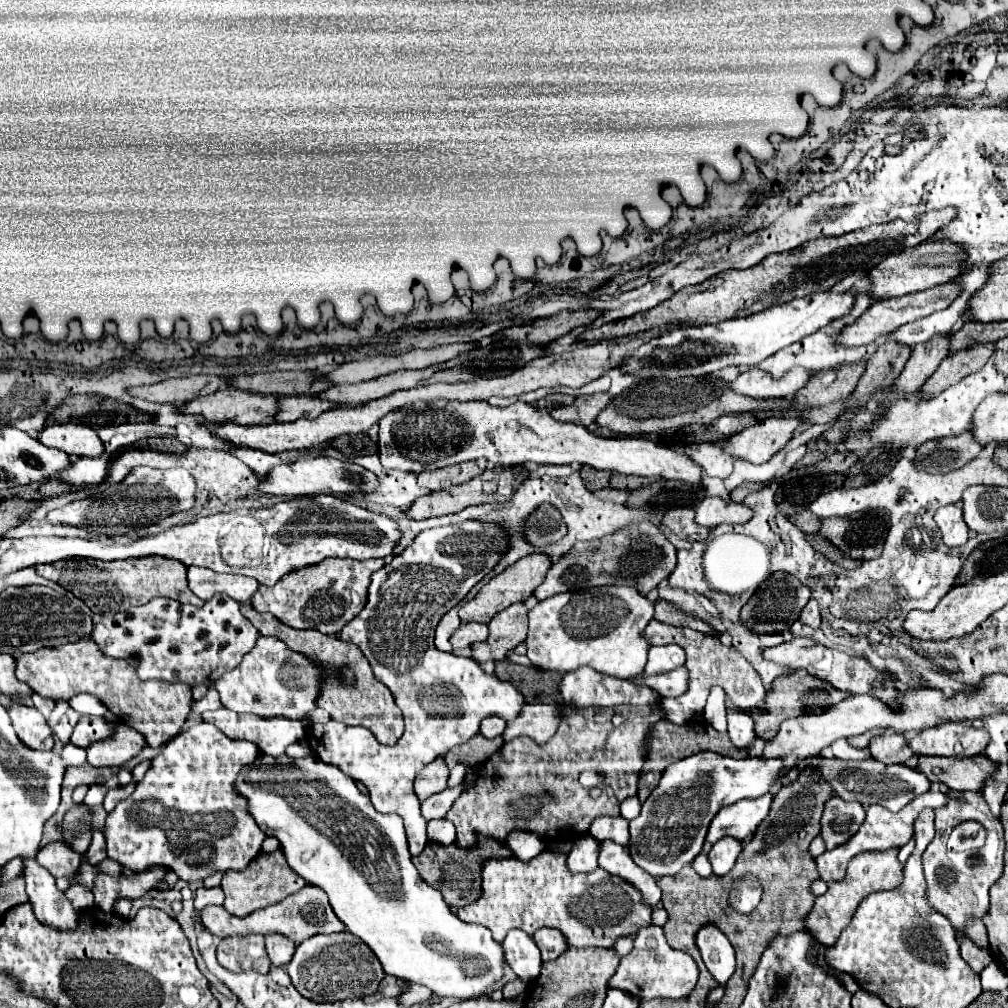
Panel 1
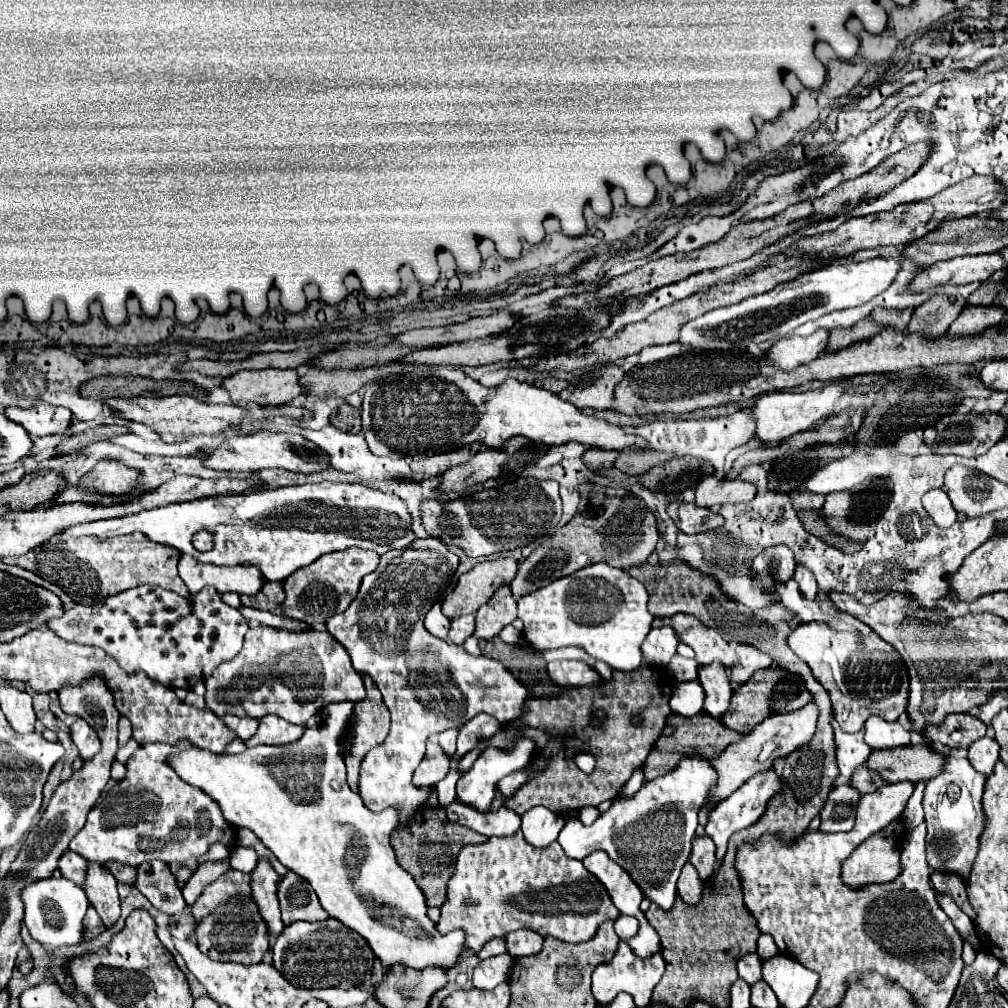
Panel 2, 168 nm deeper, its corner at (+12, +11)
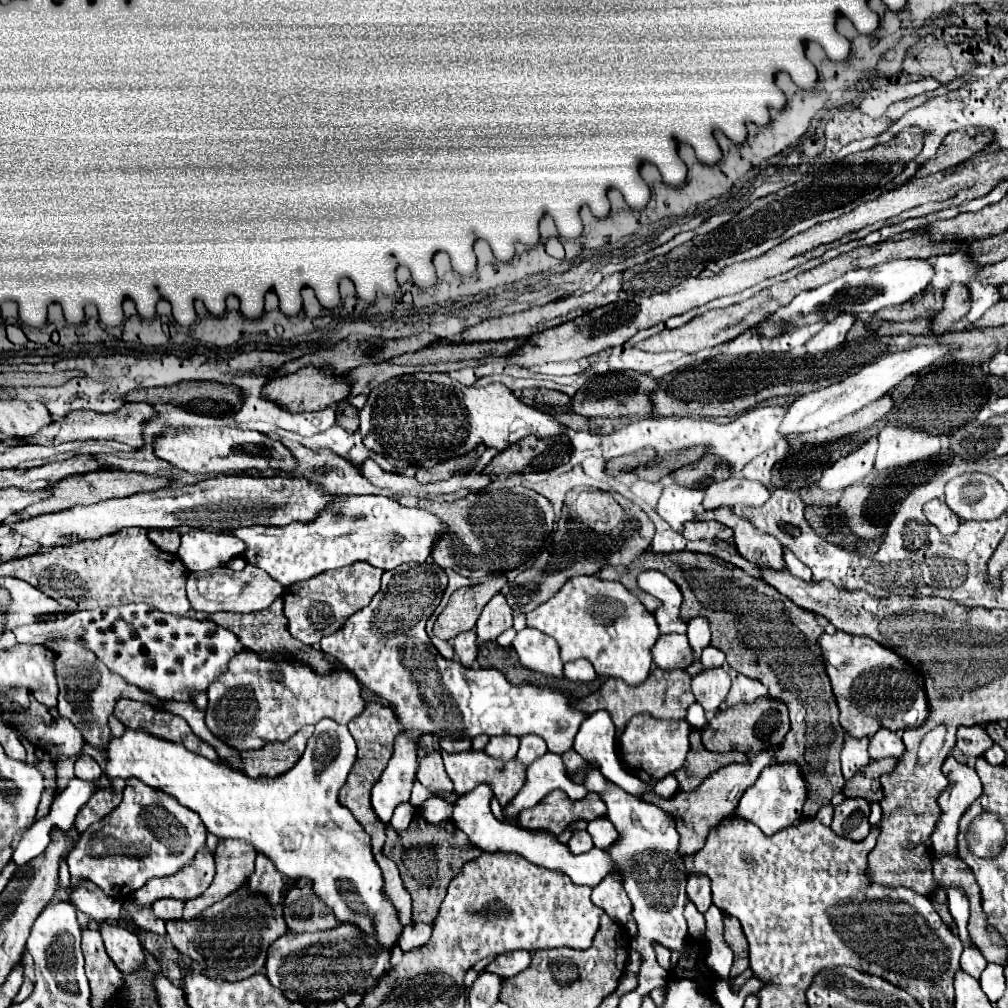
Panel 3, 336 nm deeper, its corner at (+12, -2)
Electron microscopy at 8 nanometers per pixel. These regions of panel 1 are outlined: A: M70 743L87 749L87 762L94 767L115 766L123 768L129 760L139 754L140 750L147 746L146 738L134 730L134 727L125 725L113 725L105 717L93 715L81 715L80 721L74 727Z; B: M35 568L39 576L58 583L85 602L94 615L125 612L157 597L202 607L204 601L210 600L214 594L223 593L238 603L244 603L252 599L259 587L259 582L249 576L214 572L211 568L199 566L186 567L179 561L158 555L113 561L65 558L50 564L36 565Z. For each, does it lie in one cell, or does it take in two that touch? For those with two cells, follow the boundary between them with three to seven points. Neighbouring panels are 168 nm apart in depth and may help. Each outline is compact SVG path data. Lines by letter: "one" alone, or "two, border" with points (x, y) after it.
A: two, border (116, 726), (107, 737), (94, 741), (86, 748)
B: two, border (187, 567), (187, 586), (203, 601)

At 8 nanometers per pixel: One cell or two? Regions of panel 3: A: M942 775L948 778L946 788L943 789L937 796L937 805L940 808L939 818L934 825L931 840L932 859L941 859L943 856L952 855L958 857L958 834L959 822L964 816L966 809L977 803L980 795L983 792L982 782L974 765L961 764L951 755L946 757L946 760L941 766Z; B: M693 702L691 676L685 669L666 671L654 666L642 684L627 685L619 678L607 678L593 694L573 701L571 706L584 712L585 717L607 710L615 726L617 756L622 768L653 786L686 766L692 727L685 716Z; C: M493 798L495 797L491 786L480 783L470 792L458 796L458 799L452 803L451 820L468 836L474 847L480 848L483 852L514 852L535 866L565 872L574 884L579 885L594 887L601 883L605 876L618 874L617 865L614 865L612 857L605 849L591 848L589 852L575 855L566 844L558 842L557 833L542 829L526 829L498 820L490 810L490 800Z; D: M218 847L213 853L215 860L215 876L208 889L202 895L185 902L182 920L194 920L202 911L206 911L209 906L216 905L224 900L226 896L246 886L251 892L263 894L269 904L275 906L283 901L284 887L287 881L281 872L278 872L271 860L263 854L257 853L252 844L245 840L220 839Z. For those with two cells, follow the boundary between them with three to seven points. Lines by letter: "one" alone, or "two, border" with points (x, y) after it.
A: one
B: two, border (684, 719), (657, 719), (648, 713), (637, 713), (625, 724), (618, 738), (618, 743)
C: one
D: two, border (257, 853), (254, 859), (254, 869), (247, 878), (246, 885)

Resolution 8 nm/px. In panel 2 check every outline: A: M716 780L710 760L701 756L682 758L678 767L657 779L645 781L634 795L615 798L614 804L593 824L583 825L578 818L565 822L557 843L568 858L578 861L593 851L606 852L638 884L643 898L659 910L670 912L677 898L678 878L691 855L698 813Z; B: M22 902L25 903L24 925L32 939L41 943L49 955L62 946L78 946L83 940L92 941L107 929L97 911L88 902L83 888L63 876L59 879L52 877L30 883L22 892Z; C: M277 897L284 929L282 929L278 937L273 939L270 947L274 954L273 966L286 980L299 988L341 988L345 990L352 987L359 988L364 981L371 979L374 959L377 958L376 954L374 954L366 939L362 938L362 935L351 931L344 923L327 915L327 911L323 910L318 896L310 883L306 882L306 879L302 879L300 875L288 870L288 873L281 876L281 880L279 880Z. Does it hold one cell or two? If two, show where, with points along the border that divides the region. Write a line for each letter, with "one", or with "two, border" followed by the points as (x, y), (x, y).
A: one
B: two, border (90, 906), (86, 909), (82, 919), (83, 939)
C: two, border (329, 917), (320, 921), (296, 920), (284, 926)

